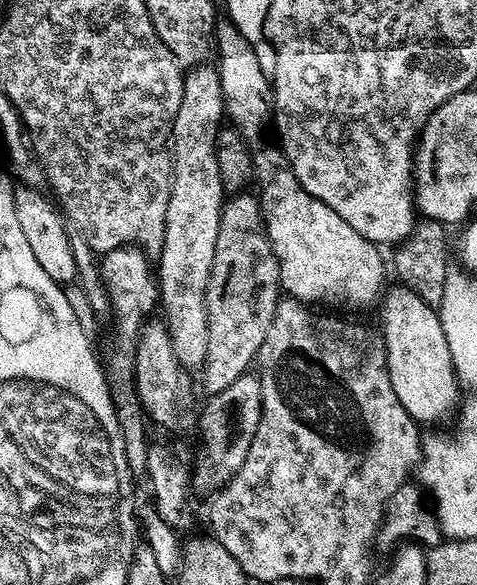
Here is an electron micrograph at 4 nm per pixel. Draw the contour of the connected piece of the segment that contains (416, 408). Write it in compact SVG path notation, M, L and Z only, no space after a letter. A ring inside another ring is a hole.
M389 286L383 292L379 304L378 327L386 345L390 385L394 385L394 393L402 409L406 409L406 413L410 413L417 424L425 425L442 418L452 406L452 410L457 406L456 370L450 357L450 345L446 345L446 333L442 333L442 321L437 308L422 301L422 297L418 297L418 293L409 287L395 286Z

